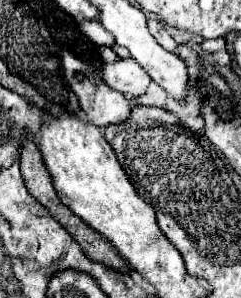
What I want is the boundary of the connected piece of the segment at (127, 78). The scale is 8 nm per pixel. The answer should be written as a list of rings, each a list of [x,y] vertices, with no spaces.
[[[121,58],[113,64],[107,64],[103,70],[103,80],[107,86],[123,92],[123,94],[131,94],[131,96],[143,96],[151,78],[147,76],[147,72],[135,64],[135,60],[131,58]]]

